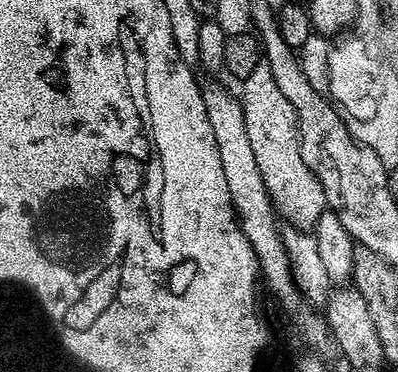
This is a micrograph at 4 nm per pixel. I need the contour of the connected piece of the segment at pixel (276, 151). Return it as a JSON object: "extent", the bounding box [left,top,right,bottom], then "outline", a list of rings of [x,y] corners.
{"extent":[240,63,328,230],"outline":[[[264,63],[258,64],[256,71],[241,82],[240,88],[244,124],[248,127],[252,155],[256,155],[256,167],[260,167],[262,187],[269,204],[283,218],[286,216],[293,228],[313,230],[316,219],[327,212],[328,206],[320,179],[316,179],[308,163],[304,163],[304,155],[300,155],[298,120],[292,103],[284,99],[280,87],[276,87],[276,79],[272,79],[272,71]]]}

